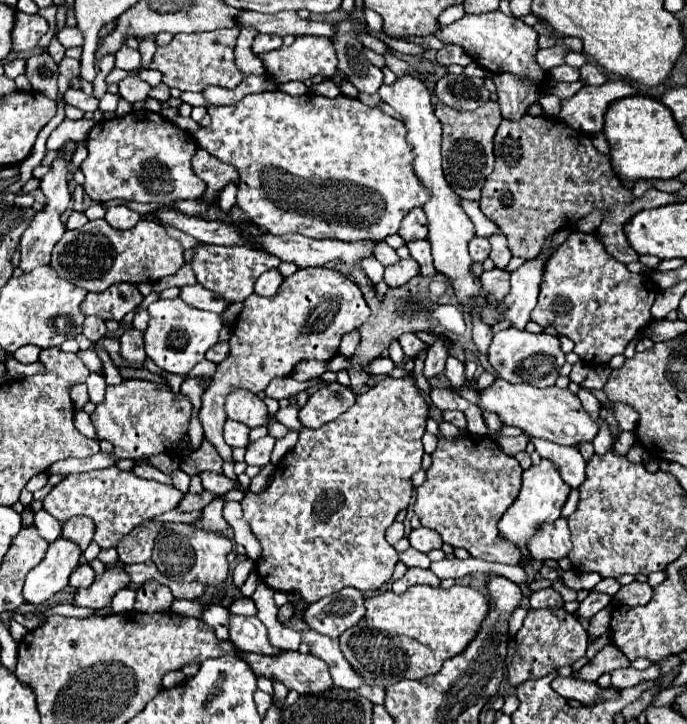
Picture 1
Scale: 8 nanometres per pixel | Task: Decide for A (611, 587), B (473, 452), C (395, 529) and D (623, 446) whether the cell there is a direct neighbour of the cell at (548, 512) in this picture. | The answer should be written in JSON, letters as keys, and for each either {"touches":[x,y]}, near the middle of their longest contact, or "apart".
{"A":"apart","B":{"touches":[503,515]},"C":"apart","D":"apart"}

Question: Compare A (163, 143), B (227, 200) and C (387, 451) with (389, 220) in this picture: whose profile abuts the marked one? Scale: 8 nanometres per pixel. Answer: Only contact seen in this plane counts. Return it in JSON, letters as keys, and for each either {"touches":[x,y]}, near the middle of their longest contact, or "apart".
{"A":{"touches":[195,140]},"B":{"touches":[236,195]},"C":"apart"}

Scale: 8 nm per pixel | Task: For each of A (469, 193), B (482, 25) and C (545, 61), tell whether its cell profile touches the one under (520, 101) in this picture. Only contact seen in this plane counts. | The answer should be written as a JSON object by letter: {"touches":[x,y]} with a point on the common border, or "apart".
{"A":{"touches":[500,110]},"B":{"touches":[518,77]},"C":"apart"}

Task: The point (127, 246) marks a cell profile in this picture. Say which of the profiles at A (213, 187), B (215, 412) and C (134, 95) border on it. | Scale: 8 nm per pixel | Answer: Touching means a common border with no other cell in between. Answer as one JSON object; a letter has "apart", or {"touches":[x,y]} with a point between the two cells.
{"A":"apart","B":"apart","C":"apart"}

